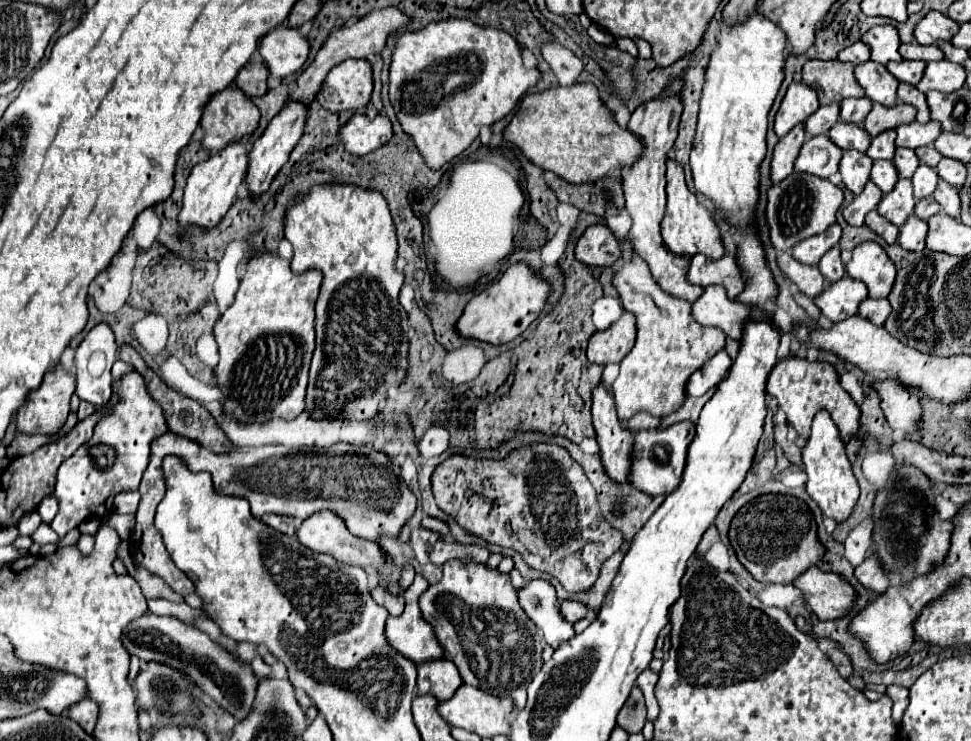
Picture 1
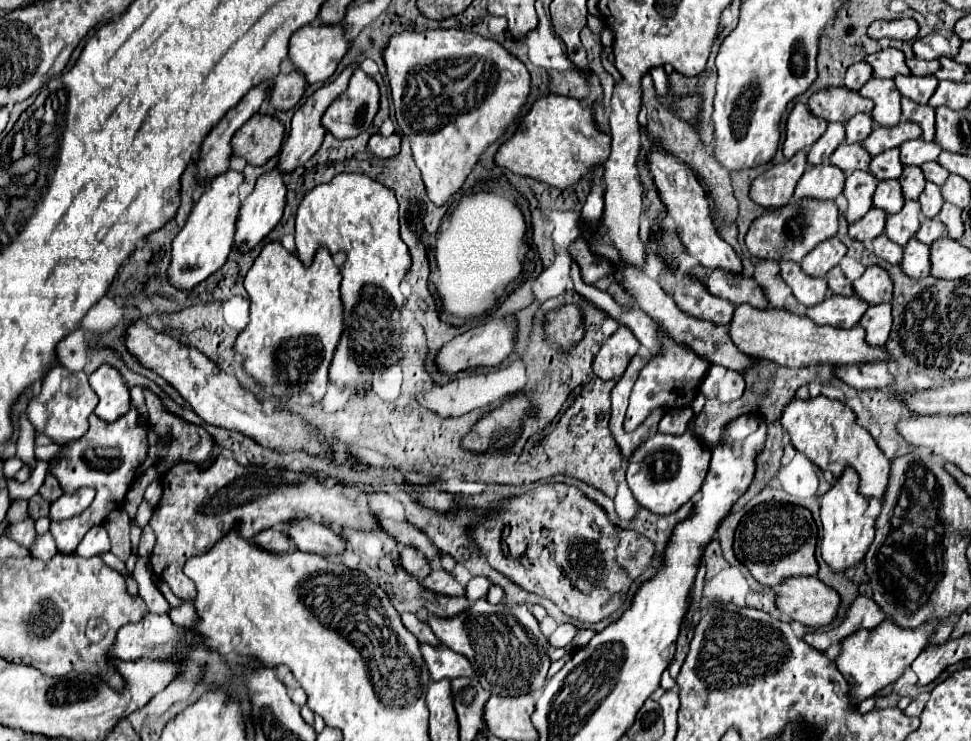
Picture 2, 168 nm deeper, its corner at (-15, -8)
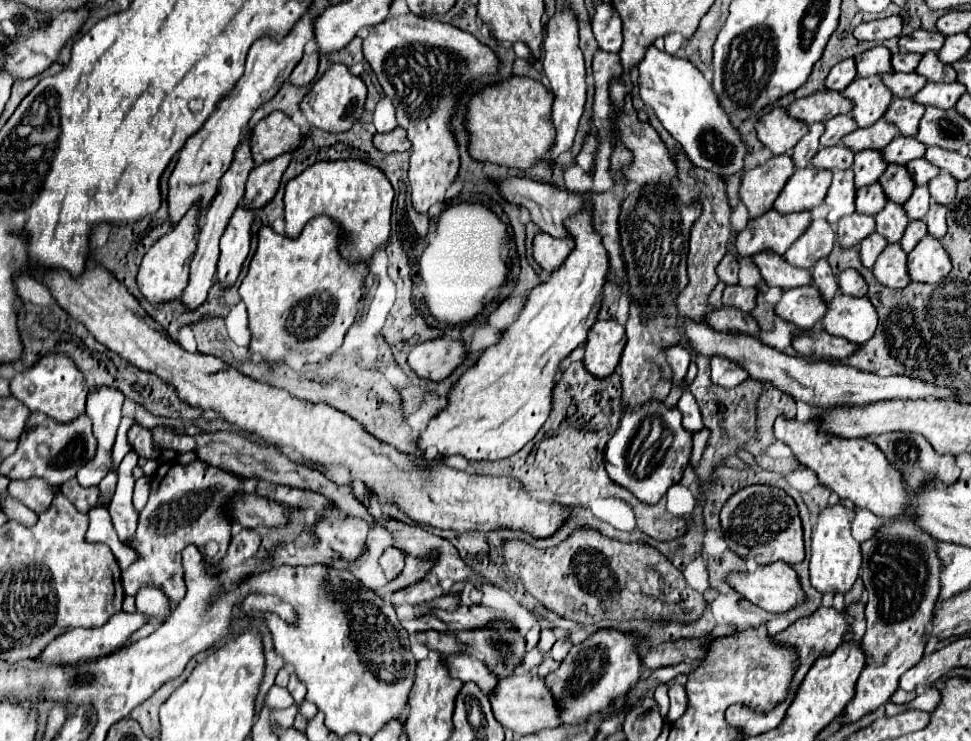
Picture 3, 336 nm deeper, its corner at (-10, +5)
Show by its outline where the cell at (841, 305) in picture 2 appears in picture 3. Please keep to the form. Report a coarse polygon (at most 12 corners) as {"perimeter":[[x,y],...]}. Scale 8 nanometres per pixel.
{"perimeter":[[815,286],[787,290],[779,318],[811,330],[827,314]]}

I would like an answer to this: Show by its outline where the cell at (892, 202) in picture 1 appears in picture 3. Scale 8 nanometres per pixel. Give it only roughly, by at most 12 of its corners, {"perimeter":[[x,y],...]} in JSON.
{"perimeter":[[887,202],[875,216],[877,232],[899,242],[909,224],[901,204]]}

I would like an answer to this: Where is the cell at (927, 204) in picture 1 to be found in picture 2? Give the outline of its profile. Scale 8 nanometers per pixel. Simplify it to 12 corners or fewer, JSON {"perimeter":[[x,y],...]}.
{"perimeter":[[922,219],[916,239],[924,245],[932,245],[940,239],[944,229],[940,221]]}

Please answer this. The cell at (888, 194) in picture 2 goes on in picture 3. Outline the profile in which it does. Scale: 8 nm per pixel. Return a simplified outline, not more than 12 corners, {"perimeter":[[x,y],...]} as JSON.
{"perimeter":[[879,182],[857,190],[857,212],[875,216],[887,196]]}

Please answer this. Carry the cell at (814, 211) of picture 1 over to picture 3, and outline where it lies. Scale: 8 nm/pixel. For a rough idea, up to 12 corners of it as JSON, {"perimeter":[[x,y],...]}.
{"perimeter":[[777,210],[749,220],[741,256],[785,254],[809,228],[811,210]]}

